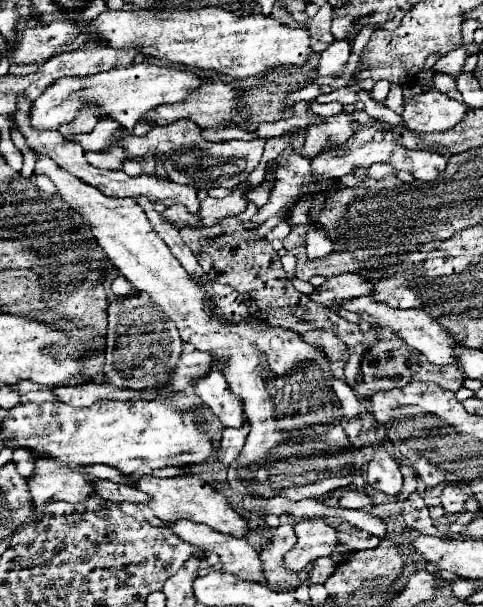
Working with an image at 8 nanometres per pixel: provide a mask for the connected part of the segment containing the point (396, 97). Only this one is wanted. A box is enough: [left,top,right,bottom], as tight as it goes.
[386,84,403,115]

